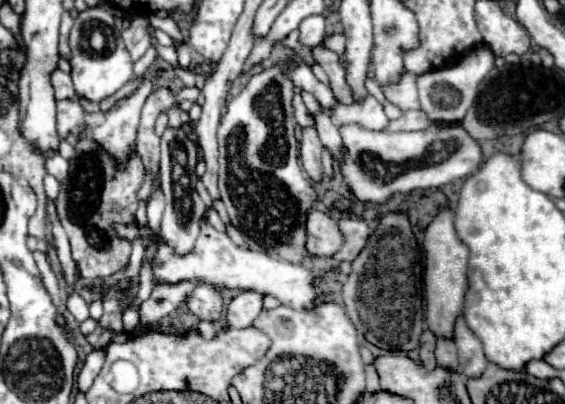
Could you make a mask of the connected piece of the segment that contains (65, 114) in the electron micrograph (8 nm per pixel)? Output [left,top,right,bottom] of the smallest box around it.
[58,101,86,139]

